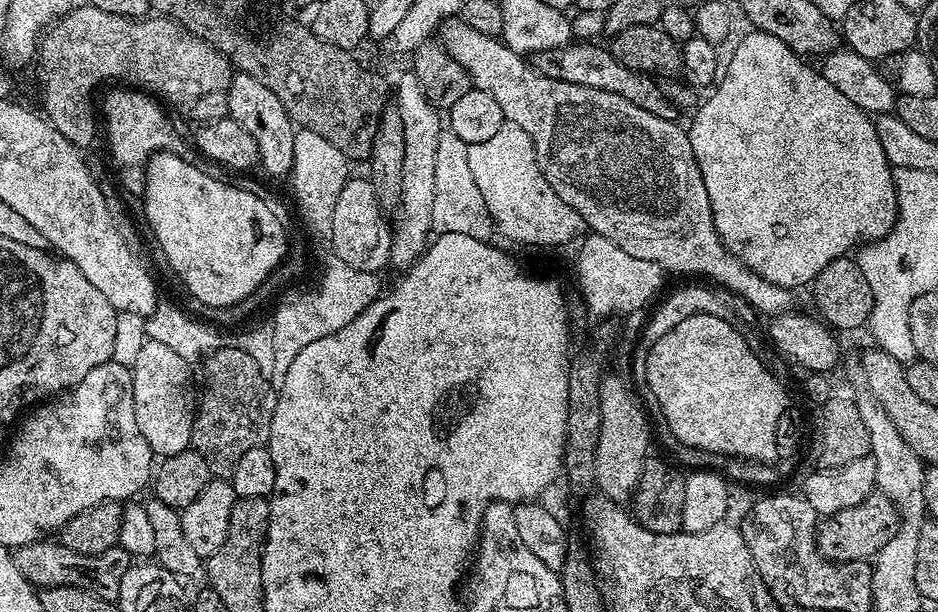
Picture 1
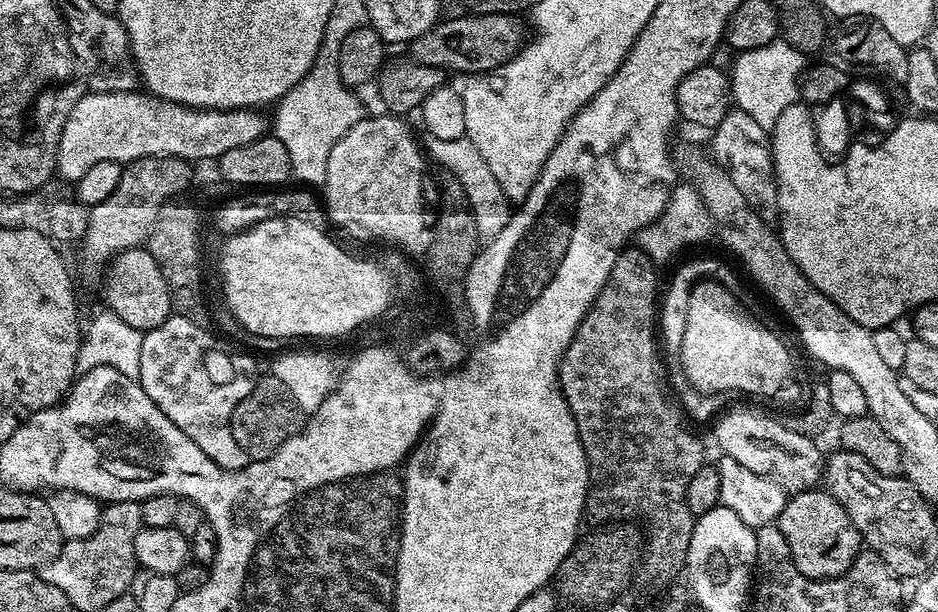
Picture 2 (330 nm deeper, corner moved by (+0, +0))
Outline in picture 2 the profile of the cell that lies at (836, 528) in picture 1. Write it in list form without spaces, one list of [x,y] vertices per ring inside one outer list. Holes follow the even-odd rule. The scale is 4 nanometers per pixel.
[[[809,490],[789,495],[784,502],[784,509],[775,522],[782,530],[782,538],[788,547],[794,566],[806,578],[811,580],[835,580],[843,577],[855,565],[857,556],[862,551],[862,541],[850,514],[826,490]]]

